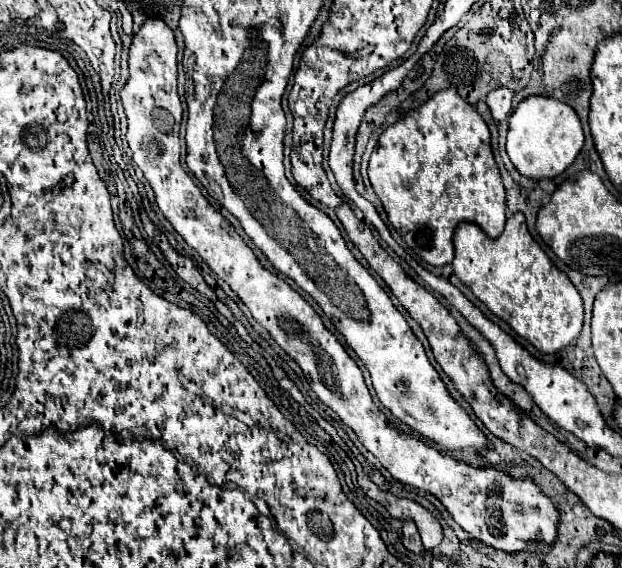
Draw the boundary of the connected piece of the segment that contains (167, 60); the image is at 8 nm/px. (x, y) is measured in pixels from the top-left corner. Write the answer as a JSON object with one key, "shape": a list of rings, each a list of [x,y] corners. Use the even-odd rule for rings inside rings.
{"shape":[[[147,18],[143,22],[143,26],[139,28],[137,34],[133,34],[133,42],[129,48],[129,80],[121,90],[121,104],[125,108],[127,114],[127,142],[129,148],[133,152],[133,162],[143,170],[145,178],[149,180],[155,198],[157,198],[157,206],[161,208],[163,216],[171,222],[171,226],[175,228],[175,232],[193,248],[199,252],[199,256],[203,258],[203,262],[221,278],[225,280],[231,290],[243,300],[243,304],[249,308],[251,316],[271,334],[271,338],[301,366],[311,390],[319,396],[319,400],[329,406],[361,440],[361,444],[387,468],[387,472],[409,486],[417,486],[429,494],[433,494],[451,514],[451,518],[475,540],[489,544],[497,550],[505,550],[505,552],[527,552],[527,550],[535,550],[533,542],[543,540],[543,548],[547,548],[555,536],[557,536],[557,520],[559,520],[559,512],[553,506],[553,502],[541,494],[541,490],[527,478],[511,478],[505,472],[497,472],[495,468],[473,468],[467,466],[463,462],[457,462],[449,456],[439,454],[433,446],[427,446],[425,442],[413,438],[413,436],[403,436],[399,434],[389,422],[387,418],[377,410],[377,406],[371,400],[371,394],[365,386],[363,374],[359,370],[359,366],[355,364],[355,360],[345,352],[345,348],[341,346],[341,342],[323,326],[319,314],[289,286],[285,284],[279,276],[269,274],[269,270],[265,270],[259,260],[255,258],[253,250],[245,244],[245,240],[235,232],[233,224],[223,218],[209,202],[207,198],[201,194],[201,190],[197,188],[197,184],[189,178],[189,174],[183,170],[181,162],[179,162],[179,124],[181,124],[181,100],[177,94],[177,44],[175,44],[175,36],[171,32],[171,28],[161,22],[159,18]],[[497,498],[499,500],[499,518],[491,514],[491,524],[489,524],[489,500]]]}

